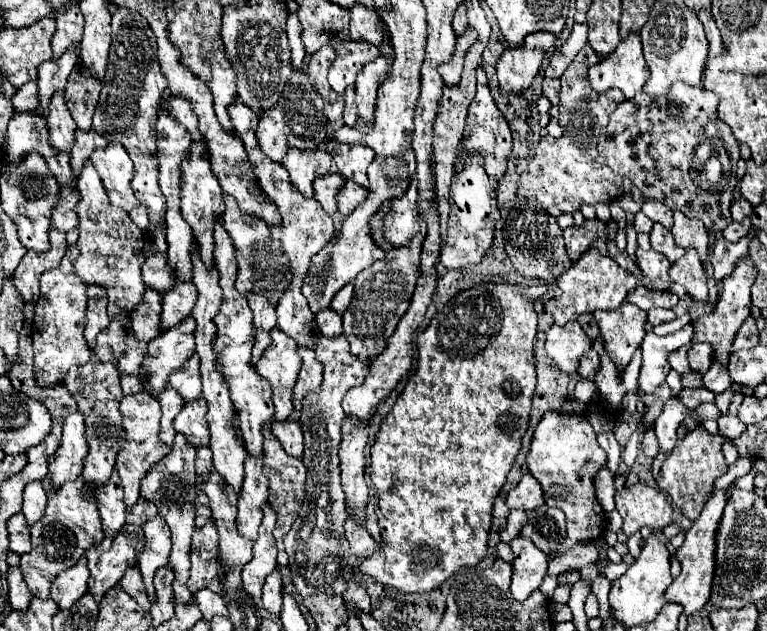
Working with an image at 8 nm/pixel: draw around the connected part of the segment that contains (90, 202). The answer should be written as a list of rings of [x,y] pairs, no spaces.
[[[89,160],[77,180],[77,188],[81,200],[75,208],[75,214],[79,218],[79,238],[77,238],[79,256],[73,262],[75,274],[87,286],[95,284],[107,290],[107,306],[109,306],[107,310],[111,320],[127,318],[129,312],[135,310],[135,306],[143,300],[145,294],[145,284],[141,280],[143,232],[131,222],[127,212],[109,204],[99,174],[95,174],[95,168],[91,166]]]

